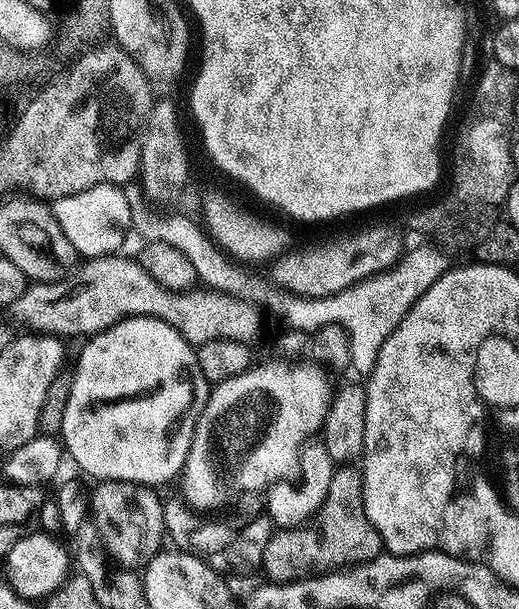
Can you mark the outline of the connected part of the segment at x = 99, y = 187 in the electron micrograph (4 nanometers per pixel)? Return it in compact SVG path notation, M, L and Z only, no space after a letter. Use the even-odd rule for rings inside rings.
M97 184L80 194L68 194L53 201L52 209L60 229L82 258L115 255L132 228L128 201L117 184Z

